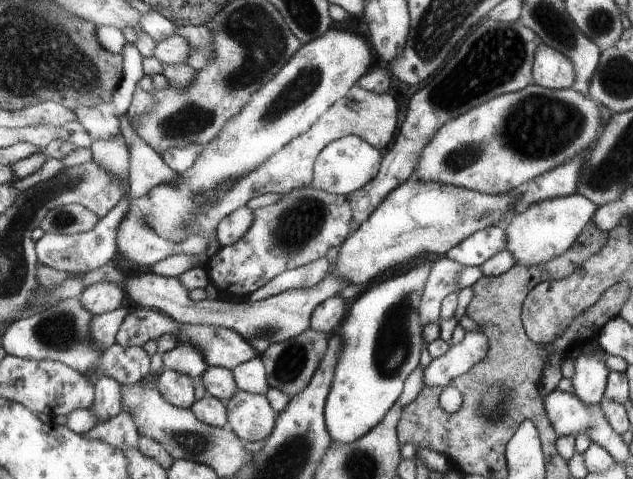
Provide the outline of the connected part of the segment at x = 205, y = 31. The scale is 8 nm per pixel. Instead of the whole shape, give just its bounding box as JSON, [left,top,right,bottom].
[175,22,213,71]

